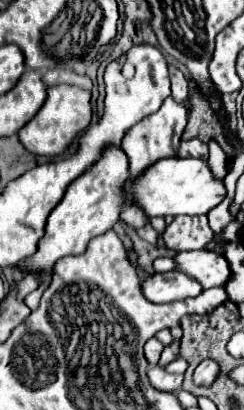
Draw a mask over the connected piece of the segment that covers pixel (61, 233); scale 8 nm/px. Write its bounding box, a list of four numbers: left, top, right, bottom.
[16,147,130,311]

